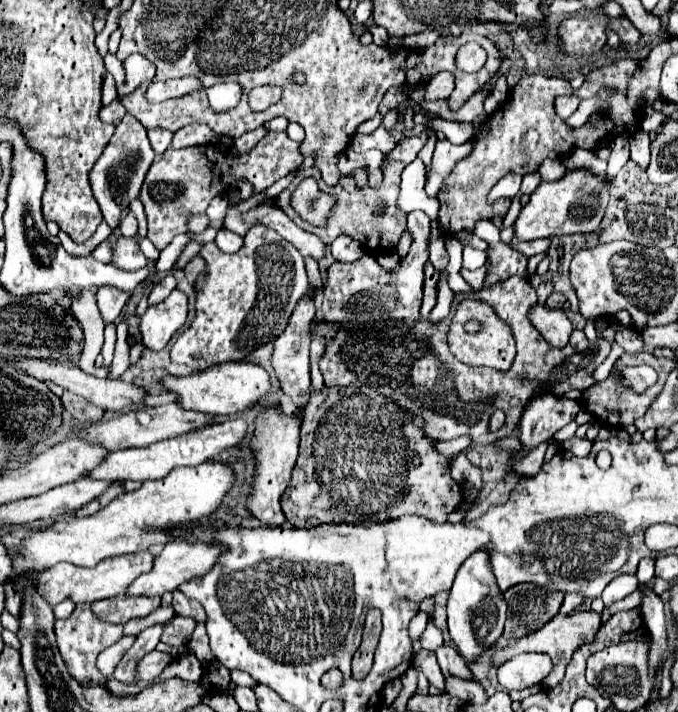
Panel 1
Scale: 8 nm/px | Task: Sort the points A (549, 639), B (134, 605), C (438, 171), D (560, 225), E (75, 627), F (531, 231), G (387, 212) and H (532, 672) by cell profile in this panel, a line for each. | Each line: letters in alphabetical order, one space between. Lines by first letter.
A
B
C
D F
E
G
H

